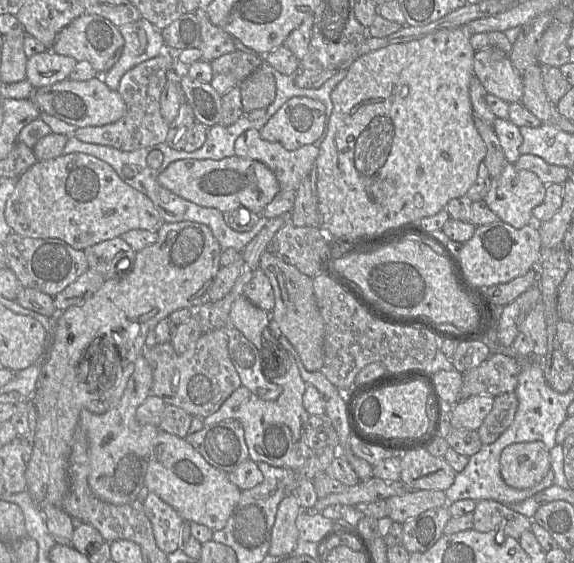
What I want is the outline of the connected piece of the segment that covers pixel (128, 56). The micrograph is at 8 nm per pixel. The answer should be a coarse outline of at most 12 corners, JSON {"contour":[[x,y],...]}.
{"contour":[[141,17],[118,28],[123,52],[101,76],[115,91],[128,70],[166,52]]}

